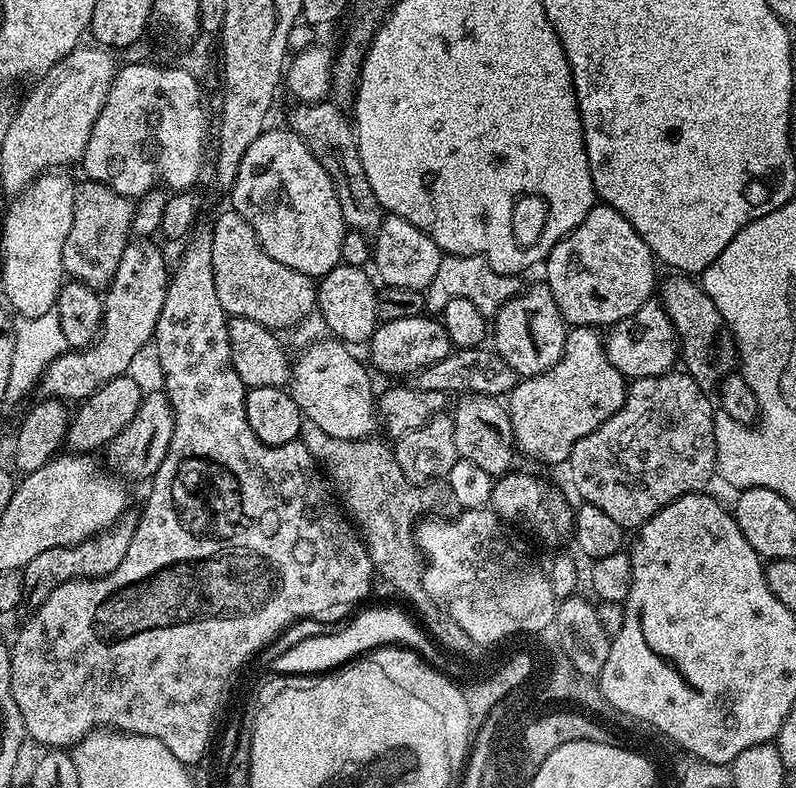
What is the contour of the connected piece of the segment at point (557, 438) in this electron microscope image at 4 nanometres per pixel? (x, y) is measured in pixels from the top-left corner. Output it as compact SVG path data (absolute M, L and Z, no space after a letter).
M569 327L560 361L542 374L521 379L507 397L517 453L525 452L530 459L544 464L563 465L578 438L586 438L586 434L598 430L606 418L620 409L628 384L625 376L614 370L605 341L598 333L596 328Z

